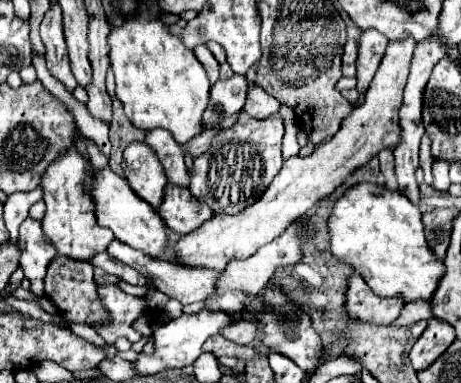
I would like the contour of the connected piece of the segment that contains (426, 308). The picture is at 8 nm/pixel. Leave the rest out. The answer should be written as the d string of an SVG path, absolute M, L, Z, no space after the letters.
M409 302L393 324L395 326L411 326L419 320L429 320L431 316L433 316L431 314L431 302Z

